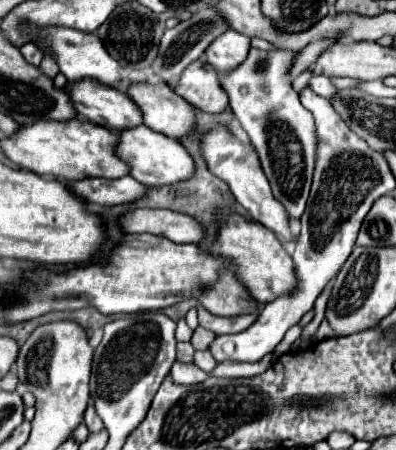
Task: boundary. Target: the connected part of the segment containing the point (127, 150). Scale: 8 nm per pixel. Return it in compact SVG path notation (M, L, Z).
M144 124L120 132L118 156L130 164L130 176L146 186L170 186L178 182L186 182L194 176L196 170L194 160L178 140L158 134Z

